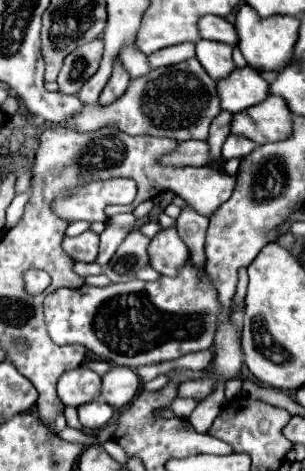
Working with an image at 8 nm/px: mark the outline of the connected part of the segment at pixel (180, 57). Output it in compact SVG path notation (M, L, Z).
M180 43L180 45L172 45L172 47L164 47L152 55L148 55L148 63L152 69L156 67L168 67L168 65L176 65L182 63L184 59L194 57L194 43Z

